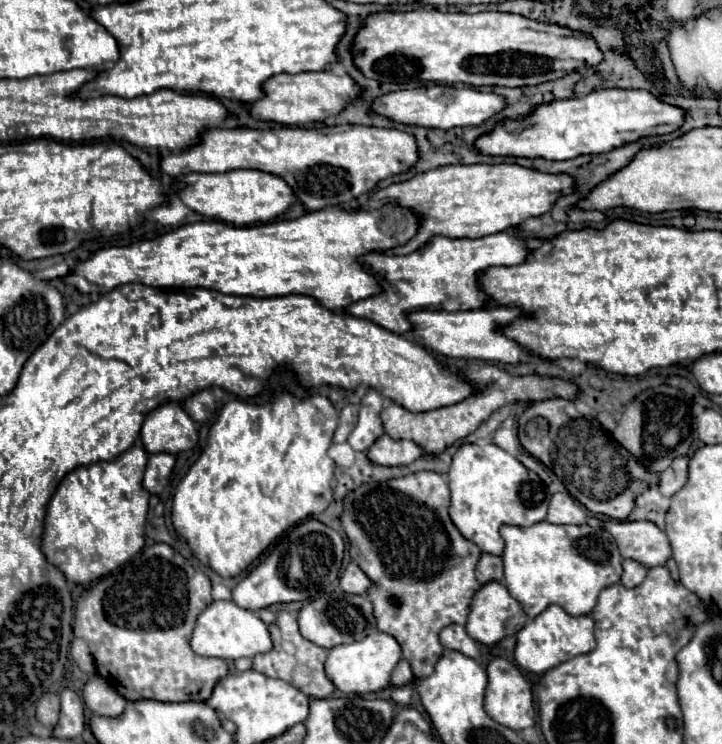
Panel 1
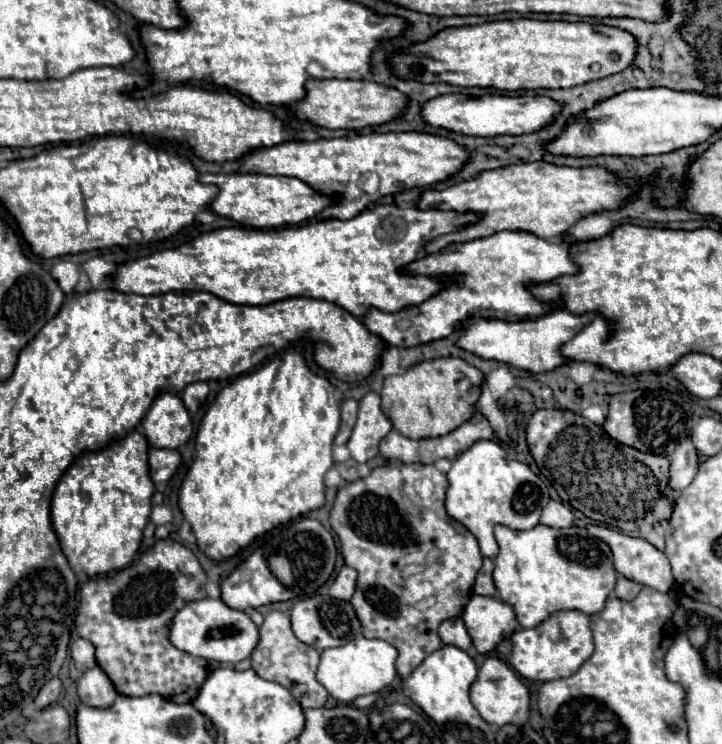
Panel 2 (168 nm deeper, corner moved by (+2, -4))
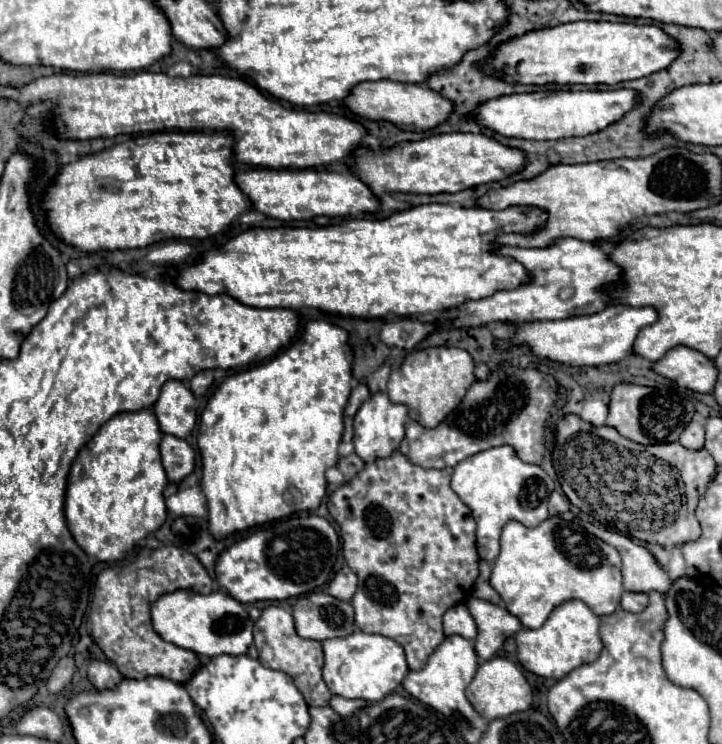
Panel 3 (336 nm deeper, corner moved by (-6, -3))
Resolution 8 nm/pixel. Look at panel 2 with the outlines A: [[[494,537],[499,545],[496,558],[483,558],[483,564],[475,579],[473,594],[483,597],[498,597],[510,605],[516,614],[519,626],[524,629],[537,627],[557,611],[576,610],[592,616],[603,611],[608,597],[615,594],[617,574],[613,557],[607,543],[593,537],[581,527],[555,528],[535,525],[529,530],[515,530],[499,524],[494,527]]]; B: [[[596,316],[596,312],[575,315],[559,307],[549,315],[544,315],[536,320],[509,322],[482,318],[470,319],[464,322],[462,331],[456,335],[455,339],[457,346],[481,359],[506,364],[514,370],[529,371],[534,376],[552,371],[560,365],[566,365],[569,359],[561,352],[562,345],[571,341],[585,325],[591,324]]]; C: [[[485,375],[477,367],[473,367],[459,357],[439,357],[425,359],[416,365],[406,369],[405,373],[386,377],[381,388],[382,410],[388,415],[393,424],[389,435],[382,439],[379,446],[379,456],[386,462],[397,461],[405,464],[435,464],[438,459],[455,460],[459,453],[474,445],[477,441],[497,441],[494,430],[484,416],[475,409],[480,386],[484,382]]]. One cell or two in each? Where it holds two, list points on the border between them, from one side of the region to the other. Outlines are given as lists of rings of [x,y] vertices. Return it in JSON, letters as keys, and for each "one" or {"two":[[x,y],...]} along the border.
{"A":{"two":[[493,559],[492,579],[498,596]]},"B":"one","C":{"two":[[475,410],[464,422],[446,434],[439,436],[410,438],[393,428]]}}

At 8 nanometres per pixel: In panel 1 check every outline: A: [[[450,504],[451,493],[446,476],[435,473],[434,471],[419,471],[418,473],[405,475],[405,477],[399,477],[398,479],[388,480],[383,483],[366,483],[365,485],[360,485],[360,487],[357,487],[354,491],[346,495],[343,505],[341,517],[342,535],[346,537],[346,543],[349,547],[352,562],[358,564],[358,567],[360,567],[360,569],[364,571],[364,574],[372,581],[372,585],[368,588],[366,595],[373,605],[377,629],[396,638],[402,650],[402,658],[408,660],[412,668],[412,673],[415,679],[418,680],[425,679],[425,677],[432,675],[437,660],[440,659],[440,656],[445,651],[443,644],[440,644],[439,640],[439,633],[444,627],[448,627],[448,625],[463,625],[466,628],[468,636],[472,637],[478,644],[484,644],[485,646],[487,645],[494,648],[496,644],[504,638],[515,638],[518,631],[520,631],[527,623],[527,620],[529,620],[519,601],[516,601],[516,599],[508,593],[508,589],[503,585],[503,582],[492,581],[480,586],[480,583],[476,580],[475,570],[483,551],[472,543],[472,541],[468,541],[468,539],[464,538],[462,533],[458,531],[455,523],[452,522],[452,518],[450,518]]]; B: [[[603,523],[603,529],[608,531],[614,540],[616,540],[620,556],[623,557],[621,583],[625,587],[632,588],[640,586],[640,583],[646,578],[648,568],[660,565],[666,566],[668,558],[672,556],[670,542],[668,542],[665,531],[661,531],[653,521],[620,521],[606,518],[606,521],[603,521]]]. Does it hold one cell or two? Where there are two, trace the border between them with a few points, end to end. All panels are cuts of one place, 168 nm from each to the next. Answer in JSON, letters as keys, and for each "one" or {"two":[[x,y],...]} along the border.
{"A":{"two":[[480,586],[471,597],[465,626]]},"B":{"two":[[623,559],[633,558],[647,568]]}}

